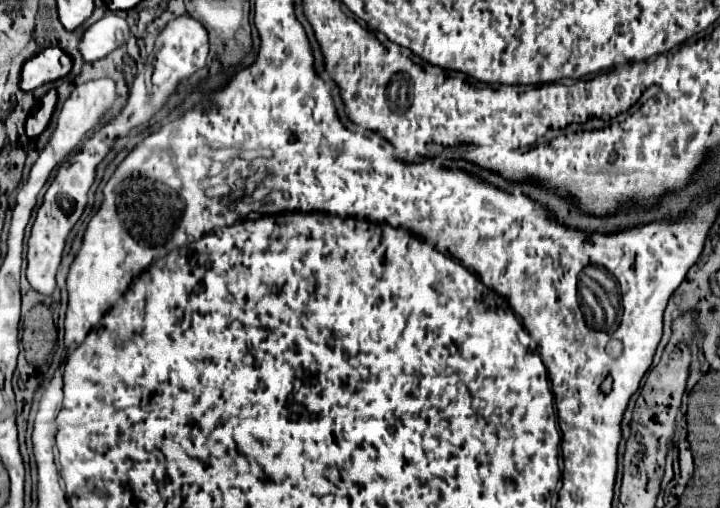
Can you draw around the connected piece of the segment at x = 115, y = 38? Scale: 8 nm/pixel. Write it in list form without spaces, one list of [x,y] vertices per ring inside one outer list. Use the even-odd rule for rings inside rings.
[[[109,13],[85,31],[81,45],[79,45],[81,55],[89,63],[99,61],[99,59],[107,57],[109,53],[113,53],[115,49],[123,47],[127,43],[129,35],[131,33],[129,33],[127,21],[123,17]]]

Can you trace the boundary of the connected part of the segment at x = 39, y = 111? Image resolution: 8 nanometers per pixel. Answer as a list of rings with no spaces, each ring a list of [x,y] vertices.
[[[49,91],[39,103],[37,107],[33,109],[33,113],[27,117],[27,123],[25,123],[25,129],[27,129],[27,137],[35,139],[39,137],[47,125],[49,125],[49,119],[55,111],[55,105],[57,105],[57,93],[55,91]]]

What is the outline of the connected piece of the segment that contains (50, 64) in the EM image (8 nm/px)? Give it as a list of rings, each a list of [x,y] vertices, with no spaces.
[[[57,47],[45,49],[39,55],[31,57],[25,61],[21,69],[21,89],[23,91],[33,91],[37,87],[43,87],[45,83],[57,81],[65,77],[73,67],[71,57],[63,53]]]

